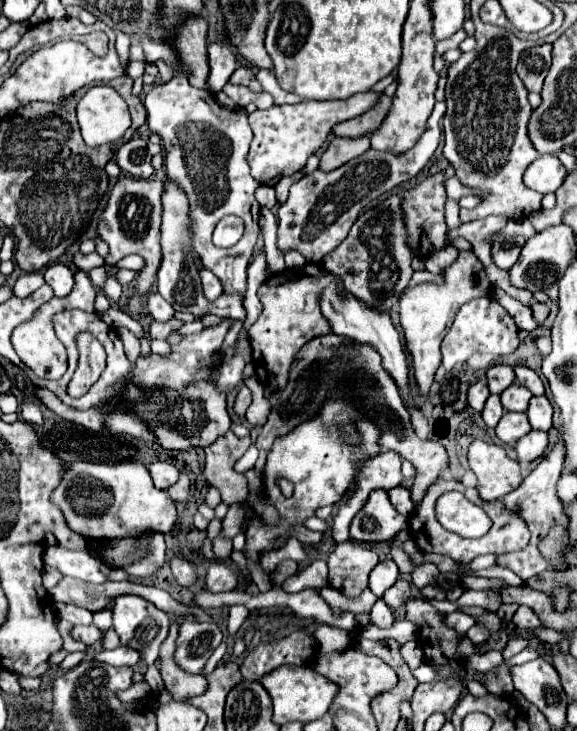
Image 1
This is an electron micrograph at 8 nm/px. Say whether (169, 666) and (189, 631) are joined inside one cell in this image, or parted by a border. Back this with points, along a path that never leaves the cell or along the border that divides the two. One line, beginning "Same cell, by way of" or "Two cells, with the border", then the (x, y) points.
Two cells, with the border (179, 622), (179, 634), (176, 640), (174, 660), (176, 661), (176, 664), (184, 672), (202, 675)

